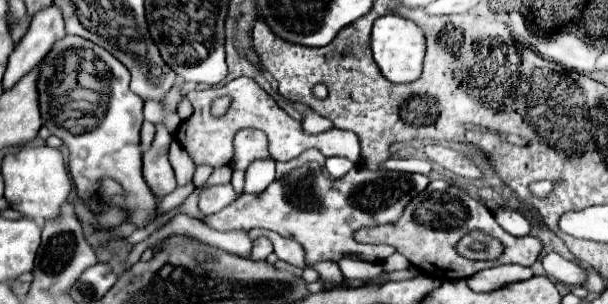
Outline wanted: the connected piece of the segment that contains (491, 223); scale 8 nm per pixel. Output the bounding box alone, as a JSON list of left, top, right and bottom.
[353,180,543,280]

